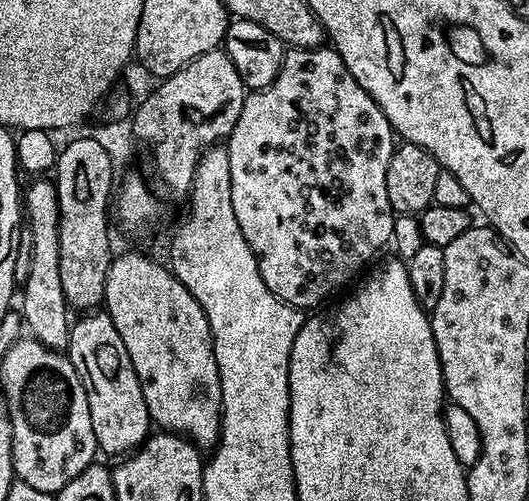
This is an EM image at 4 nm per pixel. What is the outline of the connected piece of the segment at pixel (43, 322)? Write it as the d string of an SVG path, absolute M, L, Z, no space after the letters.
M34 180L24 190L24 222L30 225L30 267L26 270L26 287L21 287L22 318L30 325L35 339L43 346L62 348L69 343L66 322L68 303L60 284L60 238L58 236L58 194L53 181Z

